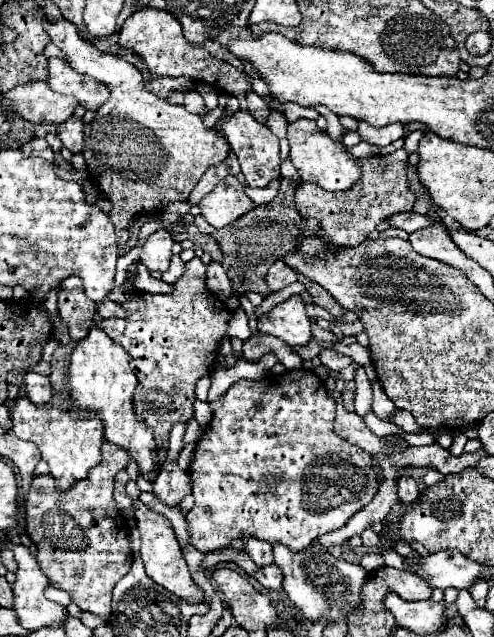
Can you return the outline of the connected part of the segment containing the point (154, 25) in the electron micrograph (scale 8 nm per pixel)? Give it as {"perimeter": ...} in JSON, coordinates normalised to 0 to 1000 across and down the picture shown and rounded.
{"perimeter":[[[285,13],[269,25],[261,25],[257,35],[241,47],[241,72],[285,88],[310,122],[383,119],[399,129],[415,126],[419,132],[476,151],[480,157],[492,154],[492,160],[496,160],[496,141],[508,138],[504,122],[492,113],[476,110],[464,97],[447,97],[447,94],[431,91],[423,82],[415,82],[411,75],[387,72],[366,53],[362,31],[354,31],[354,25],[346,25],[342,19],[330,19],[330,16]]]}

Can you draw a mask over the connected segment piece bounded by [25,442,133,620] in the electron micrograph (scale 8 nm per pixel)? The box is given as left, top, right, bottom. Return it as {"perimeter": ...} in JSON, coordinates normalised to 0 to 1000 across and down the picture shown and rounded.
{"perimeter":[[[209,694],[209,722],[180,738],[172,754],[152,757],[140,772],[119,776],[103,747],[75,747],[63,757],[51,785],[55,838],[79,860],[87,901],[111,923],[132,926],[164,958],[204,970],[225,964],[225,929],[261,898],[269,870],[261,857],[261,823],[229,785],[229,754],[261,728],[257,710],[233,697]]]}

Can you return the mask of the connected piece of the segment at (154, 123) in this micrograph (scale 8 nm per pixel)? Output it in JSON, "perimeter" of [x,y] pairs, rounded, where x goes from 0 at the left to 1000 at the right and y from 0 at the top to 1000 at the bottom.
{"perimeter":[[[91,28],[87,44],[103,57],[103,66],[128,78],[136,97],[144,100],[144,107],[152,107],[152,113],[221,135],[221,157],[209,163],[209,170],[192,176],[188,192],[172,198],[168,245],[180,264],[180,283],[225,317],[221,342],[237,361],[257,358],[265,342],[289,330],[334,330],[346,317],[379,314],[403,279],[415,273],[415,267],[423,261],[447,257],[460,248],[468,229],[435,204],[419,204],[411,198],[407,182],[383,179],[370,166],[350,166],[338,157],[326,157],[322,151],[298,144],[289,135],[285,113],[277,113],[273,104],[265,104],[253,94],[241,94],[241,88],[229,88],[225,82],[204,82],[184,66],[172,66],[156,53],[156,41],[148,35],[140,35],[136,28],[119,28],[115,35]]]}

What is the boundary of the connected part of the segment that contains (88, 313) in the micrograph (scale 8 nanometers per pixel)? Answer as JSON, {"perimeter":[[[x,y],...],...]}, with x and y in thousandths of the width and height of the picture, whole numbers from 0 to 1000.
{"perimeter":[[[140,433],[123,443],[115,462],[115,490],[140,512],[140,527],[148,534],[168,534],[168,527],[180,524],[188,496],[196,493],[196,477],[188,471],[176,471],[164,452],[168,443],[156,433]]]}

